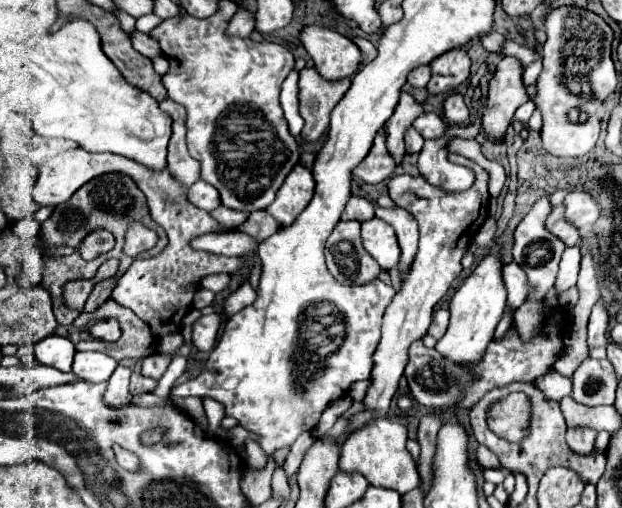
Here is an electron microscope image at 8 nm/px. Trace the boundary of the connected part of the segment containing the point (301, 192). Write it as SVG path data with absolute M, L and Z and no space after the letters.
M298 163L288 173L288 179L282 183L268 211L278 219L280 225L290 225L296 219L296 215L310 203L312 195L314 195L312 173L302 163Z

